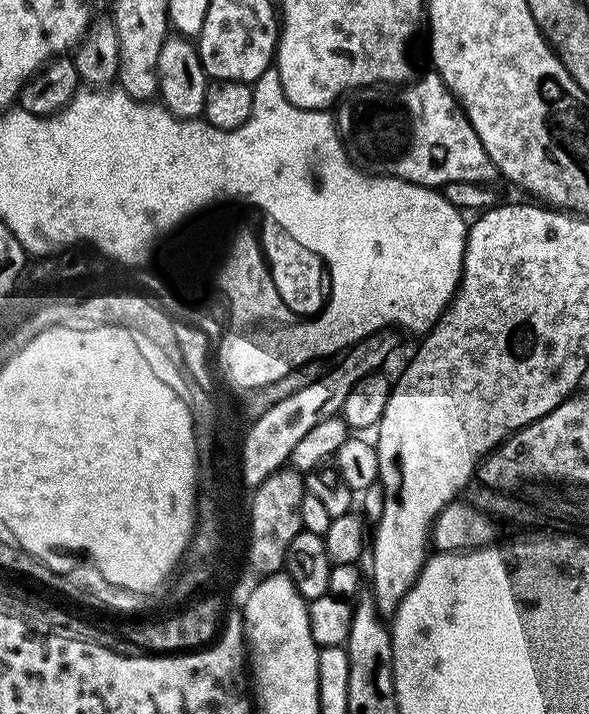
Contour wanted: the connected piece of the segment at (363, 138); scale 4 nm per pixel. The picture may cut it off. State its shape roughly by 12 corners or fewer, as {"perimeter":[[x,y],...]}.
{"perimeter":[[434,70],[349,92],[357,168],[440,190],[498,173]]}

